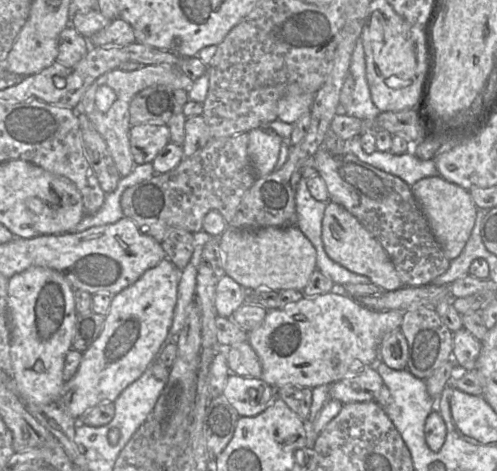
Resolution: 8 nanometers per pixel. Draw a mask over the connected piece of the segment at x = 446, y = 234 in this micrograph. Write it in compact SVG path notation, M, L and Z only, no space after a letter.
M440 175L423 178L414 183L411 189L445 257L449 261L457 258L463 251L476 220L478 208L469 192Z

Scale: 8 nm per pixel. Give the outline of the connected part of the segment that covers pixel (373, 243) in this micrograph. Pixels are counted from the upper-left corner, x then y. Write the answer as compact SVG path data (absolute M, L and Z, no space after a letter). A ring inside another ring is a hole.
M328 201L322 220L322 241L326 254L336 263L359 275L367 276L384 291L403 287L397 271L382 247L372 234L343 206Z

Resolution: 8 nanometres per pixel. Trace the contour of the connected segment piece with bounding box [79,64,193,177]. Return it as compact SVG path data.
M153 64L145 65L135 71L123 71L116 68L101 75L85 91L79 104L79 111L87 116L96 131L106 142L121 177L129 175L136 165L132 157L129 141L131 128L129 106L134 95L154 85L165 85L188 90L192 82L177 66Z

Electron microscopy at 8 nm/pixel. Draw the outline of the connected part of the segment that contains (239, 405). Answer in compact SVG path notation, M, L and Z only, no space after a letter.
M230 373L223 395L240 416L256 416L276 397L276 389L262 378Z

